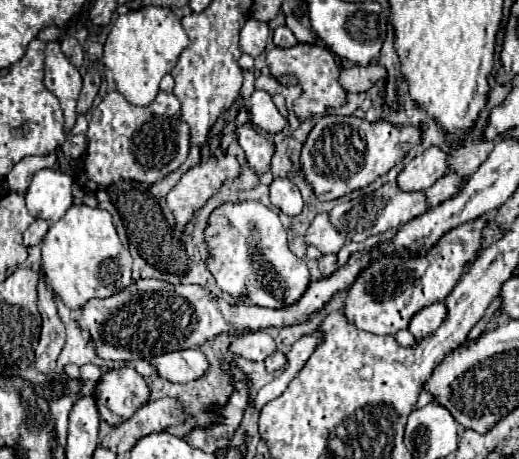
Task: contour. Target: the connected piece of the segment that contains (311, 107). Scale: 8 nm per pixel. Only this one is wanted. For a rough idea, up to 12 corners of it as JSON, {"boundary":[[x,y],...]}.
{"boundary":[[298,43],[266,55],[272,77],[296,75],[304,121],[346,103],[328,47]]}

